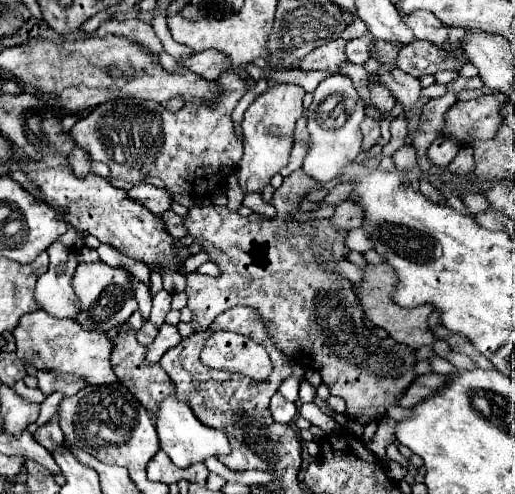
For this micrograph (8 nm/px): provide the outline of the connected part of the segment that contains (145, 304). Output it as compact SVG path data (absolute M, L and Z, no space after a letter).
M129 273L129 277L131 277L133 289L135 289L135 299L137 299L137 303L139 303L139 311L141 311L141 315L143 315L143 319L147 321L147 319L149 319L149 313L151 313L151 295L149 295L149 289L147 289L135 275Z

